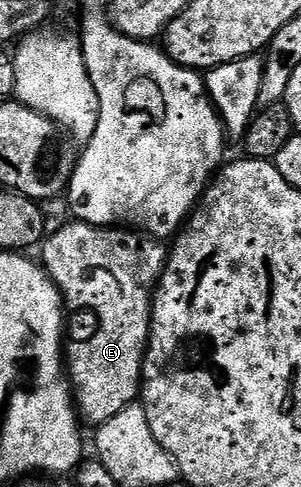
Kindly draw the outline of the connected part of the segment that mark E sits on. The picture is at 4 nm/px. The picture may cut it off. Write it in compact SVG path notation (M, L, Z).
M68 220L65 226L60 226L56 231L49 233L43 239L42 251L44 259L42 265L48 271L48 277L55 282L63 297L64 304L69 315L84 314L84 326L88 329L85 338L76 338L66 346L66 369L74 391L74 401L78 407L78 413L85 423L99 424L110 420L122 408L133 405L142 394L142 375L144 372L144 352L148 349L148 334L152 331L152 300L154 291L164 274L164 265L168 263L169 247L163 241L157 240L143 232L137 232L132 228L117 228L115 226L91 226L85 222Z

